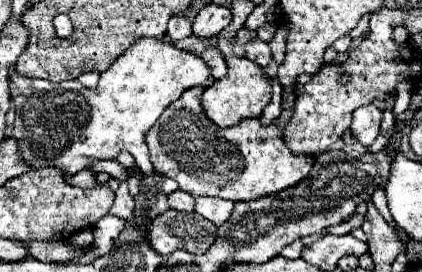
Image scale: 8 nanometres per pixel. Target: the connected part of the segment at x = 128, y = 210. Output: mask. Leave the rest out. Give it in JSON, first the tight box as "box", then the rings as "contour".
{"box":[109,181,133,221],"contour":[[[125,181],[119,185],[119,191],[115,193],[115,201],[113,201],[113,207],[109,213],[123,219],[123,221],[133,217],[133,197],[129,195]]]}

